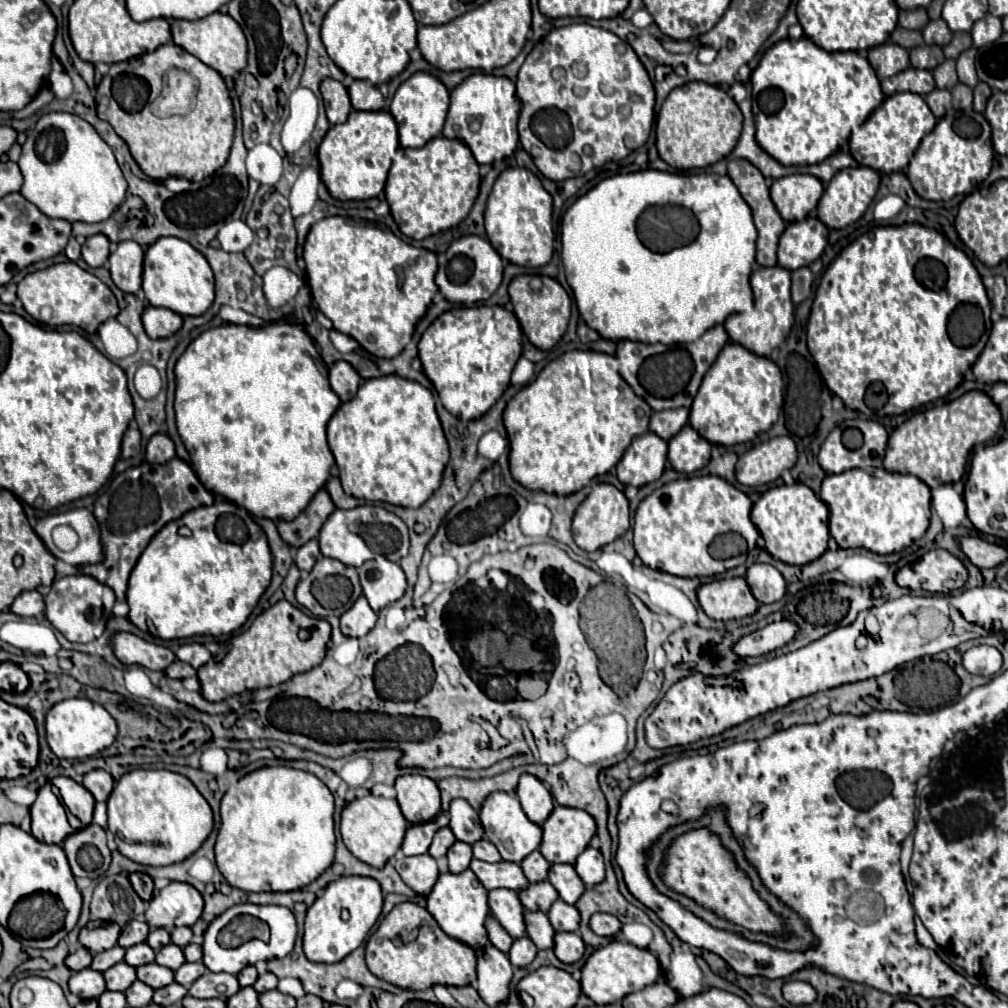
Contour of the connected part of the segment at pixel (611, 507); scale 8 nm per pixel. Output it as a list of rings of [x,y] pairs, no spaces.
[[[597,484],[577,508],[573,518],[573,538],[581,550],[595,552],[605,544],[621,538],[629,530],[629,500],[611,484]]]

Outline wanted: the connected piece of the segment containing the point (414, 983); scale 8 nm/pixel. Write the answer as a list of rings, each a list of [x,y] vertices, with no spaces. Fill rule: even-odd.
[[[415,902],[397,904],[379,924],[375,934],[367,942],[365,950],[369,970],[399,988],[425,990],[433,984],[445,986],[469,986],[475,984],[475,952],[459,940],[449,938],[427,908]]]

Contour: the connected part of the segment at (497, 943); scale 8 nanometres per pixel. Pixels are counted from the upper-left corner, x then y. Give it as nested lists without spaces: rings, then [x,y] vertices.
[[[489,916],[487,918],[487,932],[489,932],[489,940],[493,942],[493,946],[495,948],[501,948],[501,952],[509,952],[509,948],[511,948],[511,944],[513,944],[513,938],[503,930],[503,926],[493,918],[493,916]]]

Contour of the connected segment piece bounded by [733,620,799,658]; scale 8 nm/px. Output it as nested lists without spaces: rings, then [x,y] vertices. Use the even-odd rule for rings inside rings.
[[[781,620],[781,622],[773,622],[757,632],[751,632],[747,636],[743,636],[735,646],[733,650],[741,656],[741,658],[747,658],[747,656],[761,656],[761,654],[769,654],[777,648],[783,648],[785,644],[789,644],[795,634],[799,632],[797,628],[797,622],[793,620]]]

